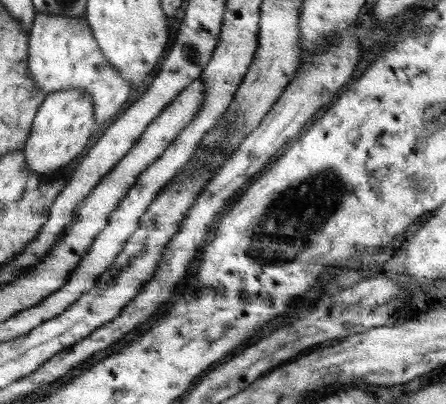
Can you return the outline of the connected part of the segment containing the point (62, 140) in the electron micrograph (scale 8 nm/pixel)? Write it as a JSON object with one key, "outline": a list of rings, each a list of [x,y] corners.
{"outline":[[[72,88],[48,94],[36,112],[23,148],[28,170],[39,178],[48,180],[66,167],[72,168],[82,156],[80,152],[84,152],[84,148],[88,146],[95,122],[92,96],[86,90]]]}

